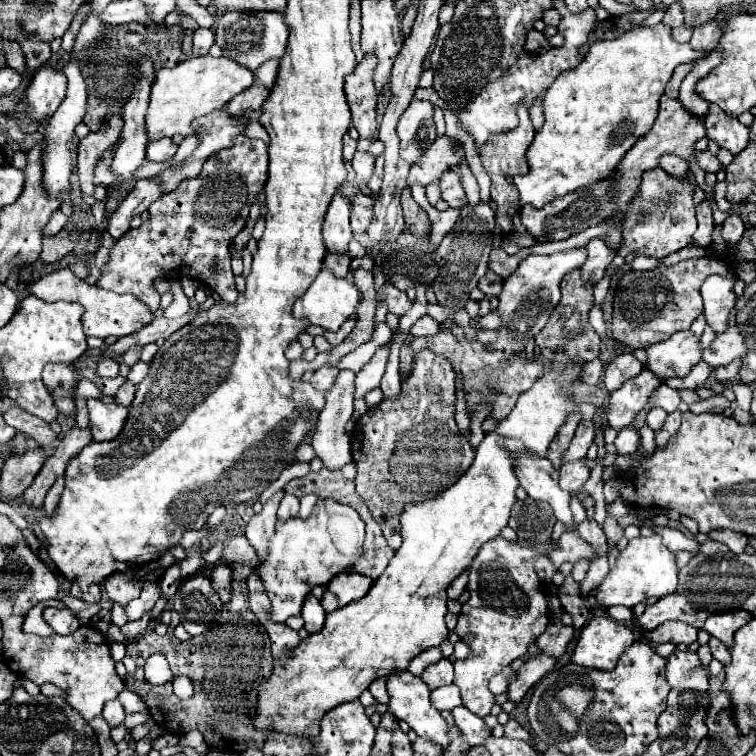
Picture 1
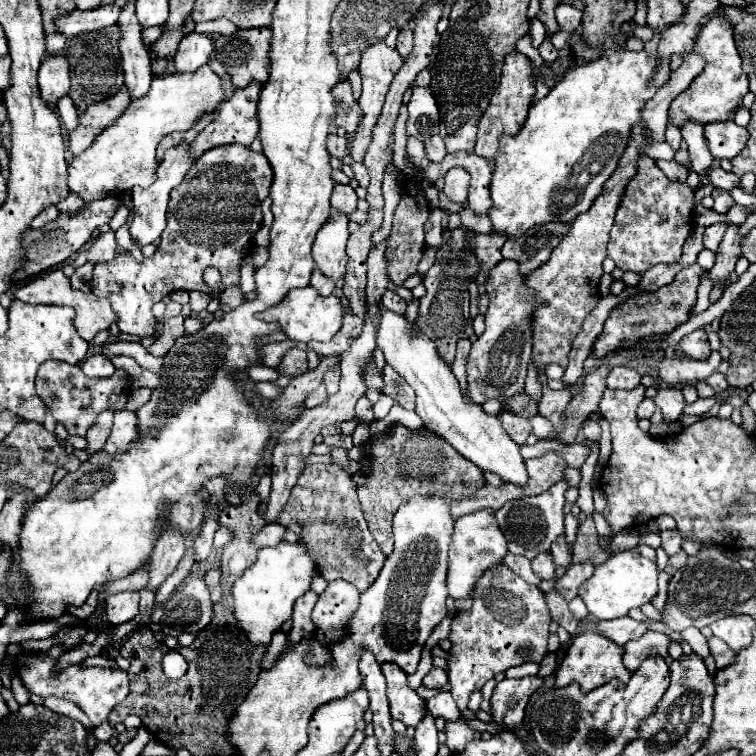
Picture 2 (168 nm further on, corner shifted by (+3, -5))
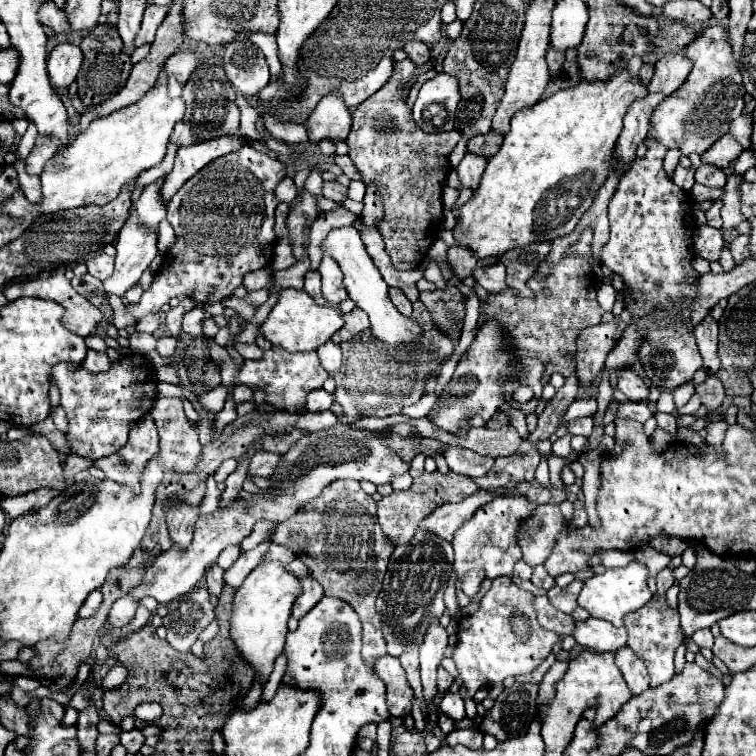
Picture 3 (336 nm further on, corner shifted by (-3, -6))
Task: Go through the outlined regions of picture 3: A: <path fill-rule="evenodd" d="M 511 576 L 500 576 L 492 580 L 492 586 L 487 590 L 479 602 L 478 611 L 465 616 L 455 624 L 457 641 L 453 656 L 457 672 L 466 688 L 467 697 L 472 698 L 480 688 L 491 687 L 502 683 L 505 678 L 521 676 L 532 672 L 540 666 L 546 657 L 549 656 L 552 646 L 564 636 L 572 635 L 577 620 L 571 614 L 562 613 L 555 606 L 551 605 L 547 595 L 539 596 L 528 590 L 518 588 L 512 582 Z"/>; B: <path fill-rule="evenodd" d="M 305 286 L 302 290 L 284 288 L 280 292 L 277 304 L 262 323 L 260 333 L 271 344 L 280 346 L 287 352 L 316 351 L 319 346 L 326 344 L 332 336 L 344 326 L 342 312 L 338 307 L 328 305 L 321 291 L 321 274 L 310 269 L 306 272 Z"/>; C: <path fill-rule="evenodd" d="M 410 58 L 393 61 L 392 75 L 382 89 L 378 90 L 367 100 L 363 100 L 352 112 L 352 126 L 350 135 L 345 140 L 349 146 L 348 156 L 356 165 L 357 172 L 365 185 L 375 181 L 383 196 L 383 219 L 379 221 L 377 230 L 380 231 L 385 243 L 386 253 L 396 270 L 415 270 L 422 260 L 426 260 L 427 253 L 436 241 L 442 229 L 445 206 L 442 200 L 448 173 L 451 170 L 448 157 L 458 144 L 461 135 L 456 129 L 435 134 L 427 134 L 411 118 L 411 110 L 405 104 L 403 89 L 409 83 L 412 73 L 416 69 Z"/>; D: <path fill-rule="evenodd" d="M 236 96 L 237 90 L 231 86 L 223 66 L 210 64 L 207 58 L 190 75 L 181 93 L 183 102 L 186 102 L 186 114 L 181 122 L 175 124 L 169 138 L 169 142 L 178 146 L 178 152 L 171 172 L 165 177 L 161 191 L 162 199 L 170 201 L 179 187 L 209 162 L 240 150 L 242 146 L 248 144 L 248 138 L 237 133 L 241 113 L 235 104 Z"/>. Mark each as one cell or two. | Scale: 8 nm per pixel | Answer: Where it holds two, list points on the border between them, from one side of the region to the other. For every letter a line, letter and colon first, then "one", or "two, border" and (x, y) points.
A: two, border (535, 594), (533, 606), (537, 621), (544, 628), (554, 631), (561, 637)
B: two, border (302, 289), (319, 304), (327, 303)
C: one
D: two, border (237, 133), (213, 137), (178, 148)

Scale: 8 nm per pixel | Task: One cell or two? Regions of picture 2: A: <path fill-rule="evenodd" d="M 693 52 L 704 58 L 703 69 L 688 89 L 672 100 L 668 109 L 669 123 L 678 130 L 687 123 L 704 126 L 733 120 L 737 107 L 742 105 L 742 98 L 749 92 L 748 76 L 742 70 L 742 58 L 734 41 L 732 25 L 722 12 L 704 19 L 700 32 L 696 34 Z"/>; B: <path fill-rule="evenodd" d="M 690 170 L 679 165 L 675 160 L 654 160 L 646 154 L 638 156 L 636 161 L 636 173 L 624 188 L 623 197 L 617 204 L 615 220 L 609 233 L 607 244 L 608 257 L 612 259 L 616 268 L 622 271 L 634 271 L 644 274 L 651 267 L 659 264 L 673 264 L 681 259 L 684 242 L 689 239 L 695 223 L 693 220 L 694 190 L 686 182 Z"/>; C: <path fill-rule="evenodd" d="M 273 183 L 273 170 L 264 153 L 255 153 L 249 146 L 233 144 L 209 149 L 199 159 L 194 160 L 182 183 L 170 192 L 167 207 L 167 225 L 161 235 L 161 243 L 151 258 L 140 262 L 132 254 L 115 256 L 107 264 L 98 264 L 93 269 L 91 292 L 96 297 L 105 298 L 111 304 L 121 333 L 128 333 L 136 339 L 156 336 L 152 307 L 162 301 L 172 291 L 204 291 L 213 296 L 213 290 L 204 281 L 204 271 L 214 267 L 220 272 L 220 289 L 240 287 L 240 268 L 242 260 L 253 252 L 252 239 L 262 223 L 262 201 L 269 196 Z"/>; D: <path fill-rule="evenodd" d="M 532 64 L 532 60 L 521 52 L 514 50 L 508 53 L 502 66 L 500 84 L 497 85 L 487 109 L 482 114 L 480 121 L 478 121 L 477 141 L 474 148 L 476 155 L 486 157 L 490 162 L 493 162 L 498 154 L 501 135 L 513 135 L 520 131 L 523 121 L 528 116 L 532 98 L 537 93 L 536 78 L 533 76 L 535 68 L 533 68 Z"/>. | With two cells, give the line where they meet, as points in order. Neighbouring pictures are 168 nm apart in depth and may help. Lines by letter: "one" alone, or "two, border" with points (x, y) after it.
A: one
B: two, border (657, 161), (656, 166), (670, 180), (674, 180), (677, 183), (684, 182)
C: one
D: one

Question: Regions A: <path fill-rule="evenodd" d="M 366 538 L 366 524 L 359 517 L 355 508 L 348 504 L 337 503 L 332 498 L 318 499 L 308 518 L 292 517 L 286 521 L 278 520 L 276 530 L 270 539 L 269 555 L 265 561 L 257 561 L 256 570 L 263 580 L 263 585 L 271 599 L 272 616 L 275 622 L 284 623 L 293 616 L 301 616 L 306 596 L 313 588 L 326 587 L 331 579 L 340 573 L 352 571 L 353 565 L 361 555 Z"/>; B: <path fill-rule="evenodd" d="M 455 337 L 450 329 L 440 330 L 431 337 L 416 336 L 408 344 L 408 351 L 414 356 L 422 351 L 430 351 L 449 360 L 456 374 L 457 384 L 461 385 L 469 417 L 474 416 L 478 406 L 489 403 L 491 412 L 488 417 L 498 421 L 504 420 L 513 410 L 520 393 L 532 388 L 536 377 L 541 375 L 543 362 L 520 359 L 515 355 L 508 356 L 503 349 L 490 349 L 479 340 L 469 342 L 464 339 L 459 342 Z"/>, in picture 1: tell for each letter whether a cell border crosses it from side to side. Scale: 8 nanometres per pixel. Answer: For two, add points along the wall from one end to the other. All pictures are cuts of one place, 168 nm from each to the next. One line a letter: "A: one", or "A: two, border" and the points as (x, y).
A: one
B: one

